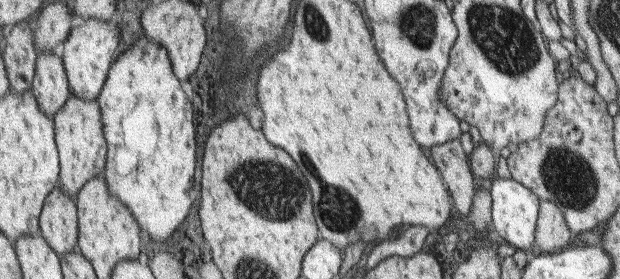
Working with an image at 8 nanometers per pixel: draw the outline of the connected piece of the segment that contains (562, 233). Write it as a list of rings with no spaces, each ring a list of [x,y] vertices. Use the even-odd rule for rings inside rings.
[[[550,201],[540,203],[540,213],[536,221],[536,252],[557,252],[576,241],[574,233],[564,220],[564,214],[556,205]]]

